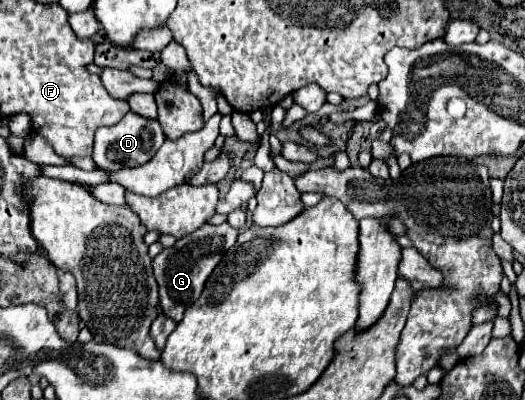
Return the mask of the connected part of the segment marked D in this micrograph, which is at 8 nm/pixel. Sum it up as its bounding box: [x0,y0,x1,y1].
[93,112,165,172]

